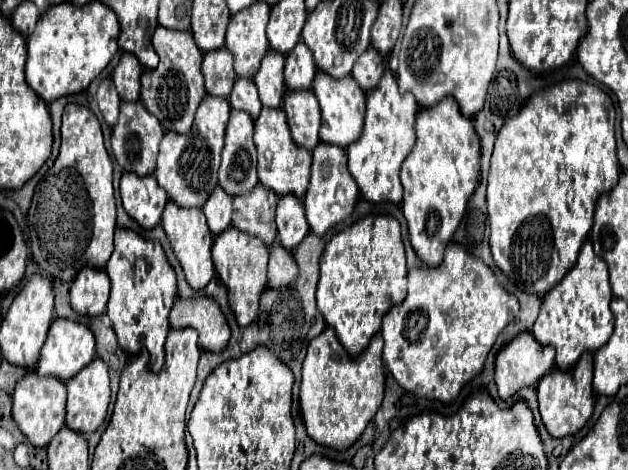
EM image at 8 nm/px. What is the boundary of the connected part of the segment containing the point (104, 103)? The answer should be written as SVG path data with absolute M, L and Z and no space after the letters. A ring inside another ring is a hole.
M107 77L101 81L99 89L97 89L97 101L99 101L99 109L103 113L103 119L109 127L115 125L117 121L117 115L119 115L119 103L121 103L121 97L113 85L113 81Z

